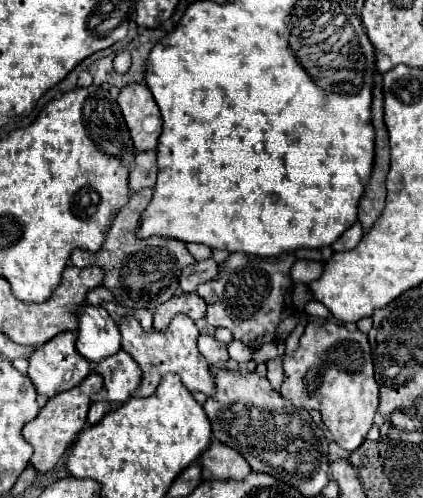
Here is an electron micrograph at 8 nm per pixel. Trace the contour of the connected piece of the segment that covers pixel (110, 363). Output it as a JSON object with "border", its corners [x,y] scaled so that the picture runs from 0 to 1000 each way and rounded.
{"border":[[[293,705],[236,725],[227,745],[246,757],[246,781],[222,797],[227,805],[298,809],[331,773],[331,737]]]}

